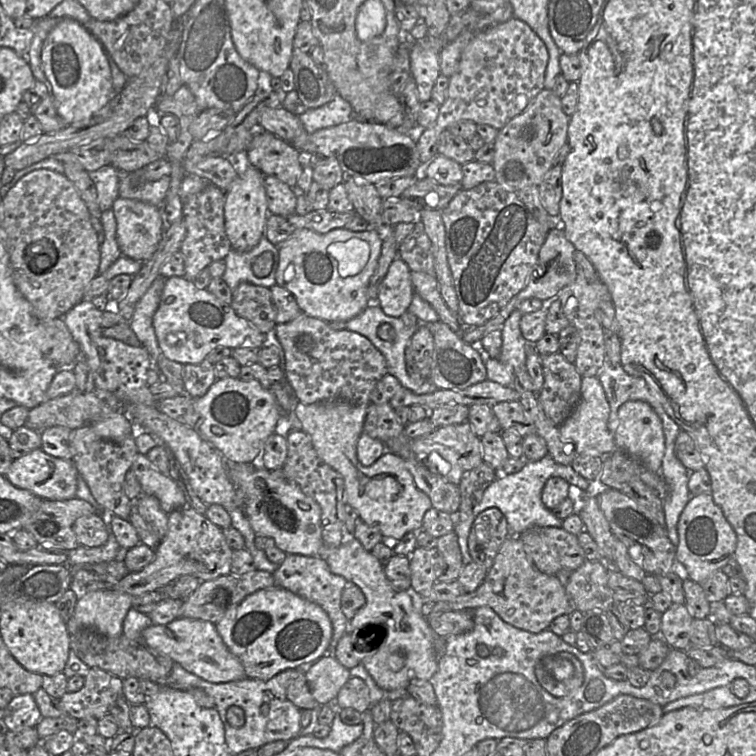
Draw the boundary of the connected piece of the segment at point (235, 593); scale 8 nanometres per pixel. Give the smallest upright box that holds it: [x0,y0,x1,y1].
[180,569,276,624]

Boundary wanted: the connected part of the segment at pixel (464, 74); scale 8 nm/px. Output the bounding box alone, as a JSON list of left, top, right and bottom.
[409,17,548,165]

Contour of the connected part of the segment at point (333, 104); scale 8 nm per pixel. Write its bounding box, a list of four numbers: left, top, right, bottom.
[299,93,355,133]

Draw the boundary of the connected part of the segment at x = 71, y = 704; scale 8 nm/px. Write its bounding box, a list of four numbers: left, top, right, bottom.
[59,668,124,720]

